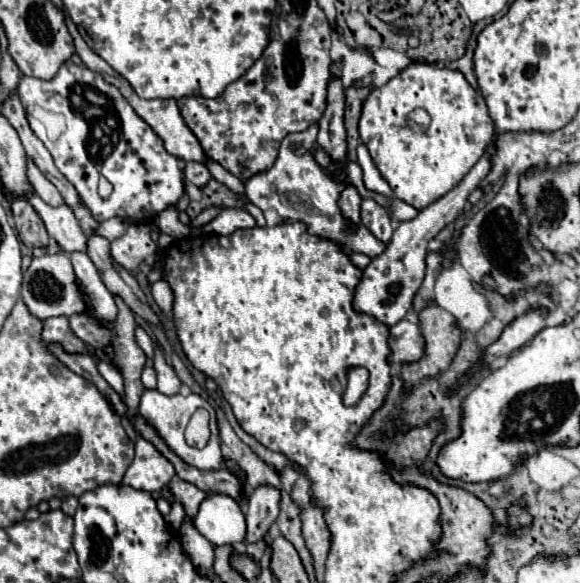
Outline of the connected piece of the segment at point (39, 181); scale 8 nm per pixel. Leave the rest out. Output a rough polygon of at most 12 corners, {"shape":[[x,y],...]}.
{"shape":[[26,158],[28,180],[50,204],[50,188],[54,184],[36,168],[32,158]]}

